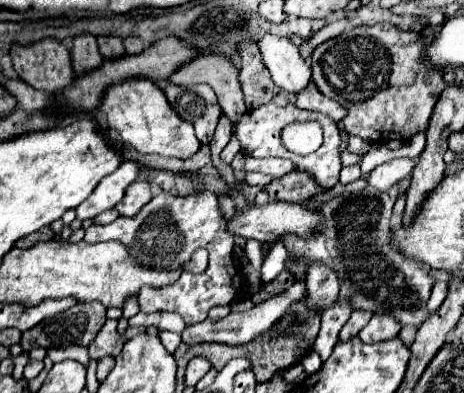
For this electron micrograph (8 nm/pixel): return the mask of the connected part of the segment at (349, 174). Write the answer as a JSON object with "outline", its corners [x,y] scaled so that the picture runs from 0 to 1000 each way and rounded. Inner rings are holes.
{"outline":[[[772,420],[737,425],[737,435],[733,435],[733,466],[737,471],[750,471],[750,466],[759,466],[767,455],[776,455],[776,425]]]}

